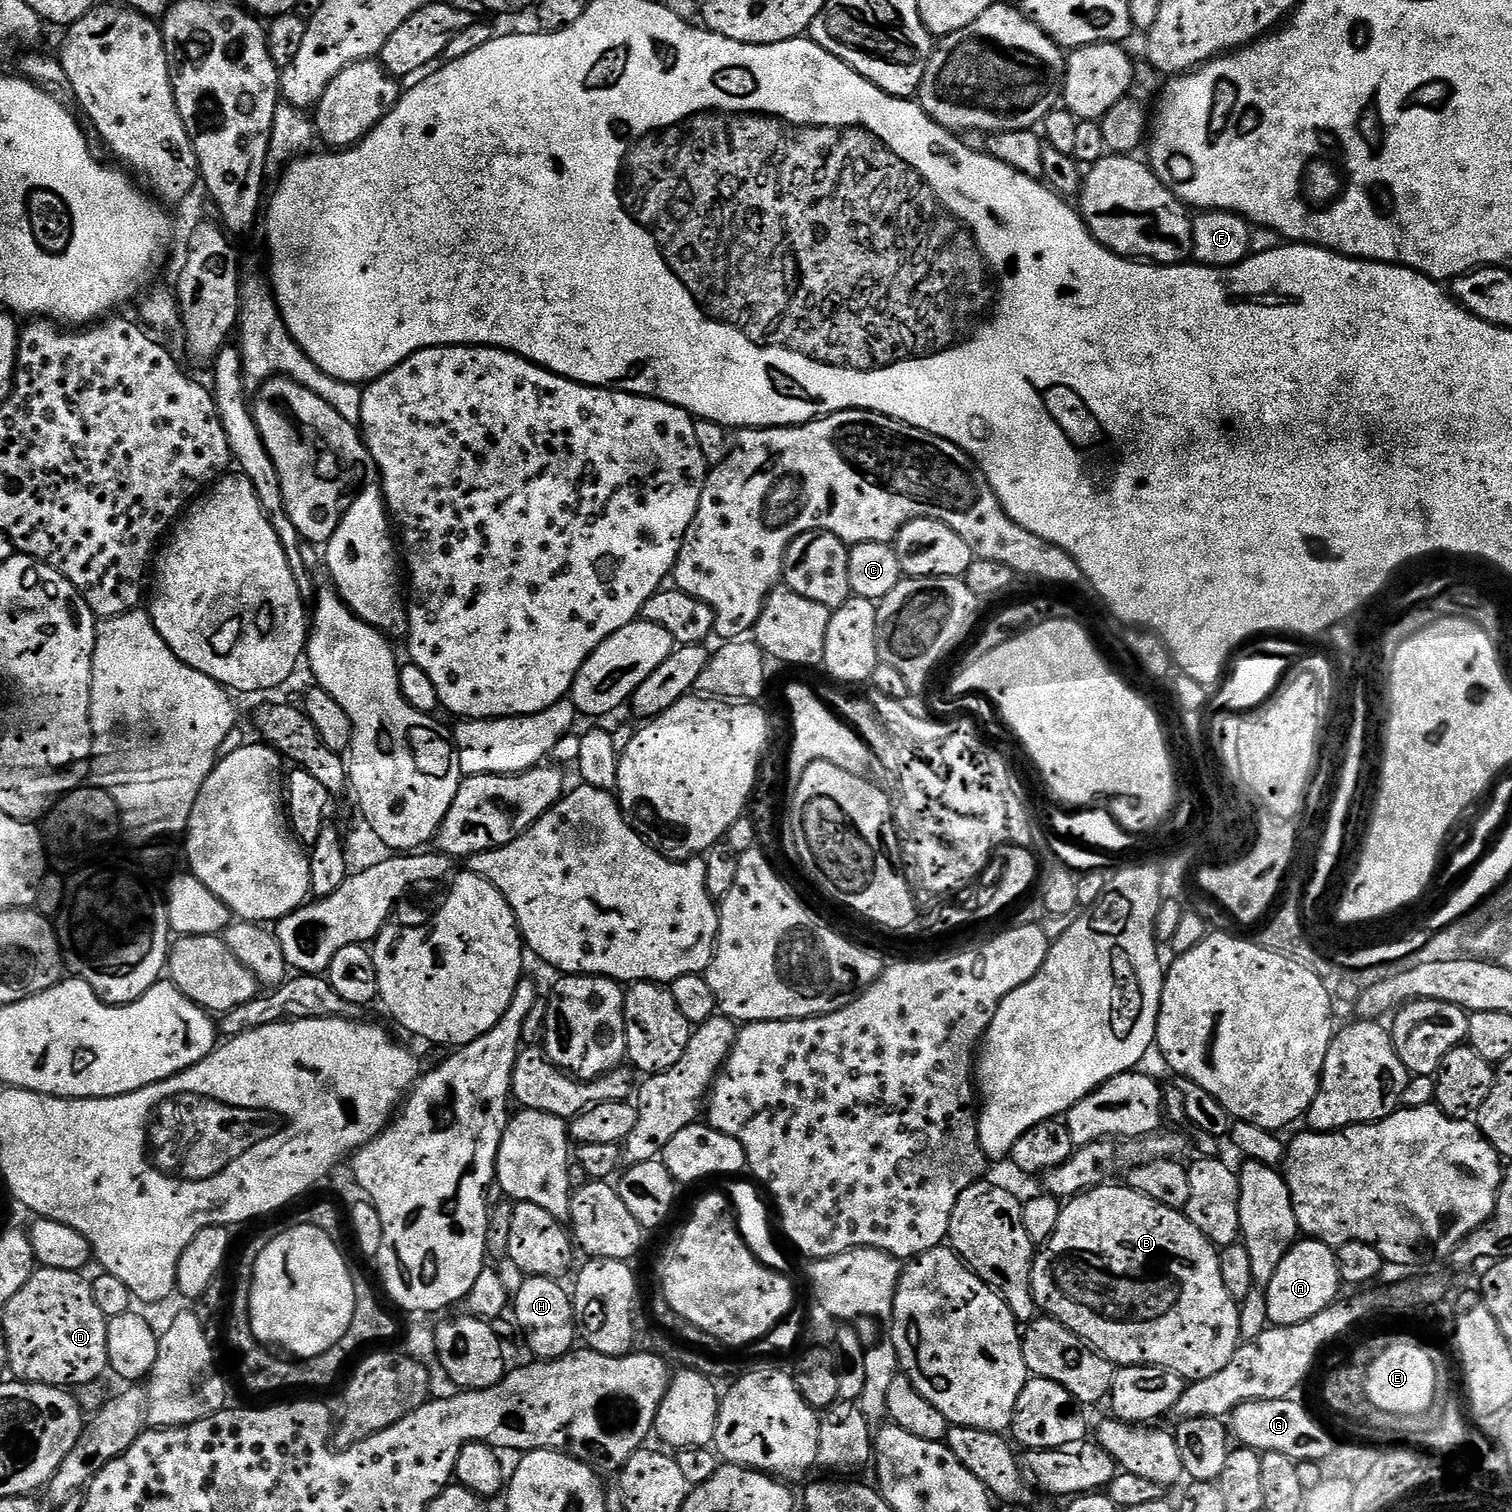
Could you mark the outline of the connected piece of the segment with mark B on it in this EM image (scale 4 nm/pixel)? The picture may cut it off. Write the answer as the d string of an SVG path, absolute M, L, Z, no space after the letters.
M1116 1182L1101 1184L1098 1188L1091 1188L1089 1192L1081 1192L1080 1195L1071 1197L1061 1207L1058 1230L1054 1230L1048 1243L1037 1251L1036 1260L1032 1264L1032 1293L1037 1309L1078 1334L1078 1338L1085 1340L1095 1352L1120 1368L1165 1368L1178 1374L1186 1382L1218 1374L1218 1370L1222 1370L1222 1366L1226 1366L1226 1362L1234 1358L1236 1349L1242 1343L1240 1304L1230 1294L1230 1290L1226 1290L1226 1282L1222 1282L1218 1248L1203 1236L1201 1230L1191 1224L1181 1209L1167 1208L1154 1202L1154 1198L1146 1198L1146 1194L1127 1186L1119 1188L1118 1185Z

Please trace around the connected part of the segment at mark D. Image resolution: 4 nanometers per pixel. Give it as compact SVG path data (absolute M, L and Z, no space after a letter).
M40 1268L32 1273L30 1282L26 1282L26 1286L22 1286L22 1290L18 1290L18 1294L14 1294L14 1298L10 1298L2 1310L2 1331L8 1342L8 1367L17 1381L67 1389L69 1386L94 1382L109 1371L106 1350L108 1320L102 1310L98 1310L98 1302L94 1302L91 1283L82 1277L80 1272Z

